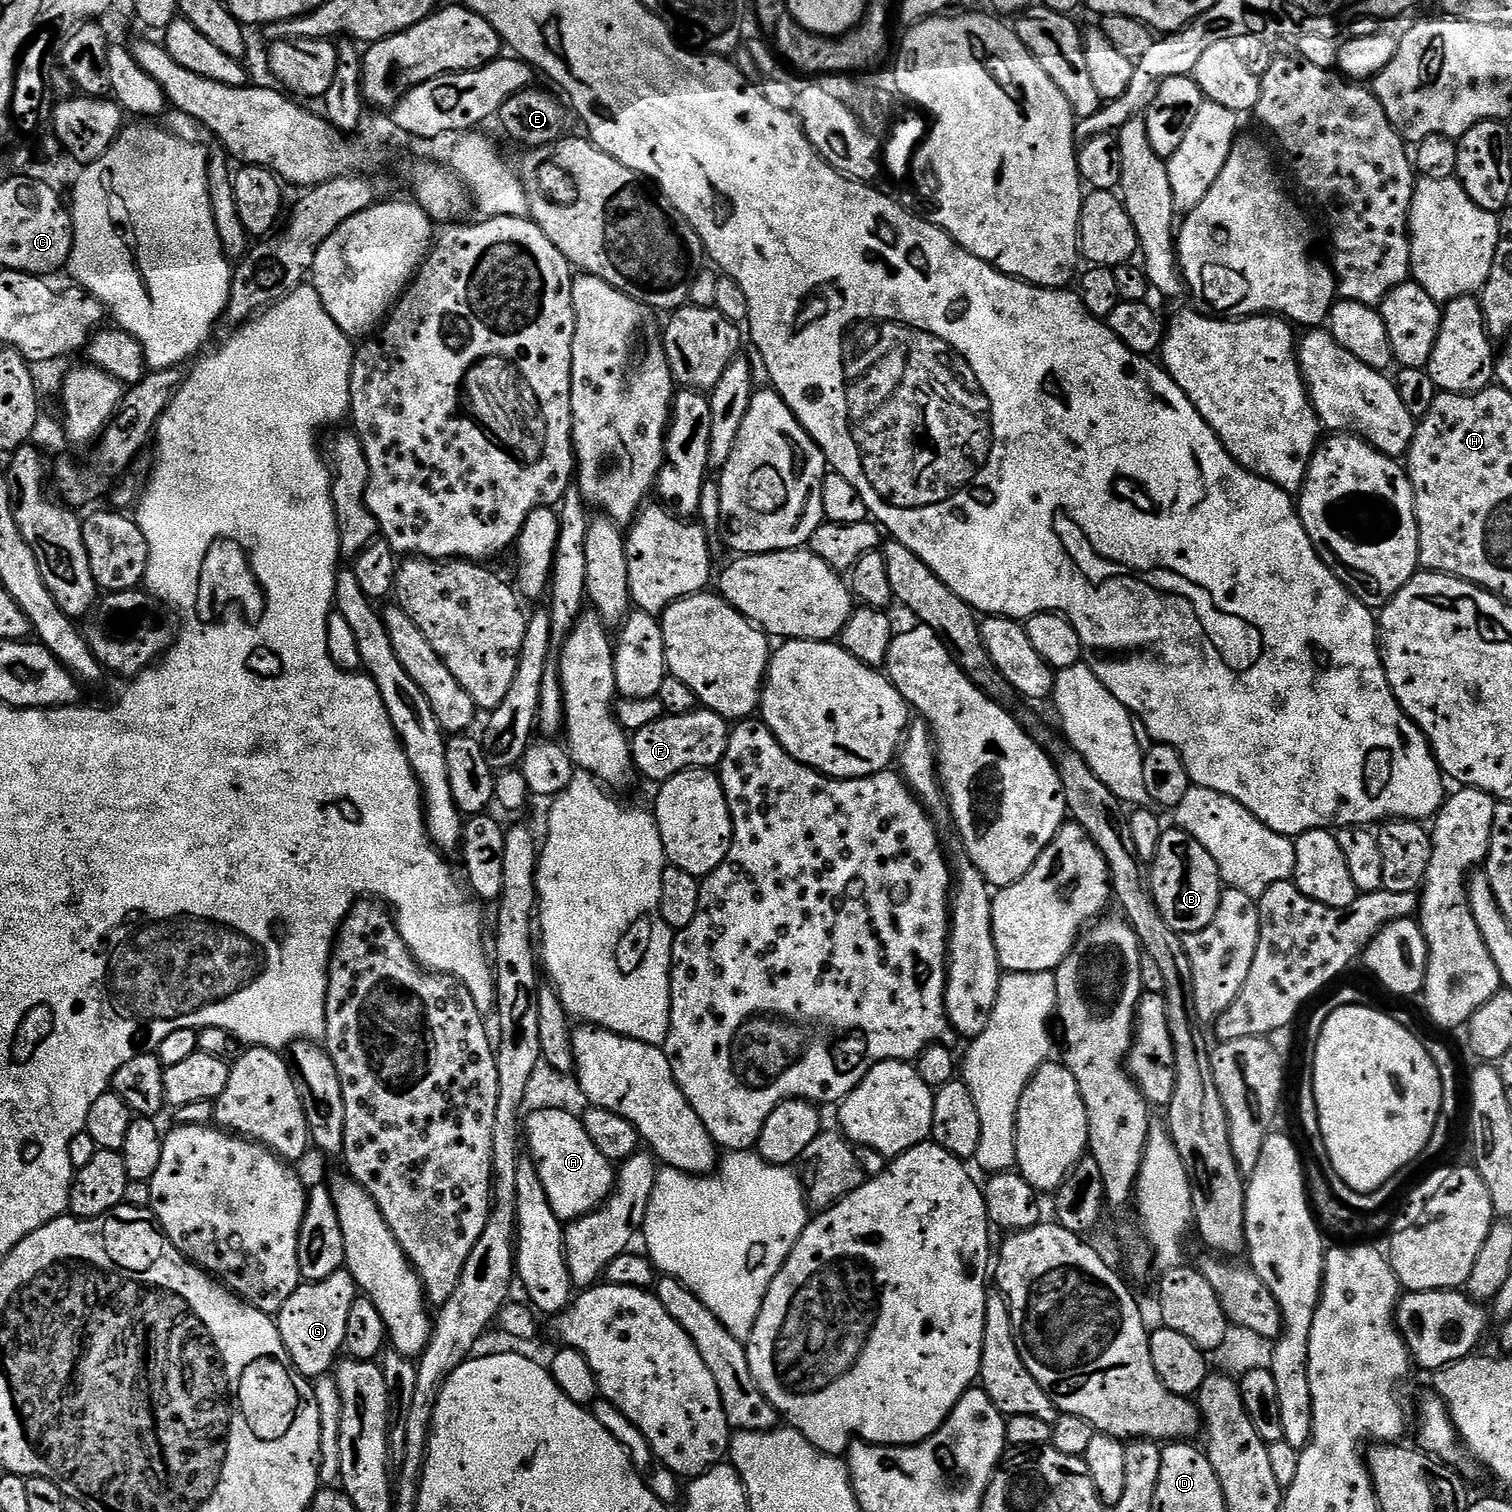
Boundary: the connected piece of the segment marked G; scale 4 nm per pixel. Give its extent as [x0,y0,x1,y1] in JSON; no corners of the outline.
[276,1270,357,1378]

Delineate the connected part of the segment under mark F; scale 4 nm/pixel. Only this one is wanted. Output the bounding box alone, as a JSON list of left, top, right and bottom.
[631,706,729,782]

